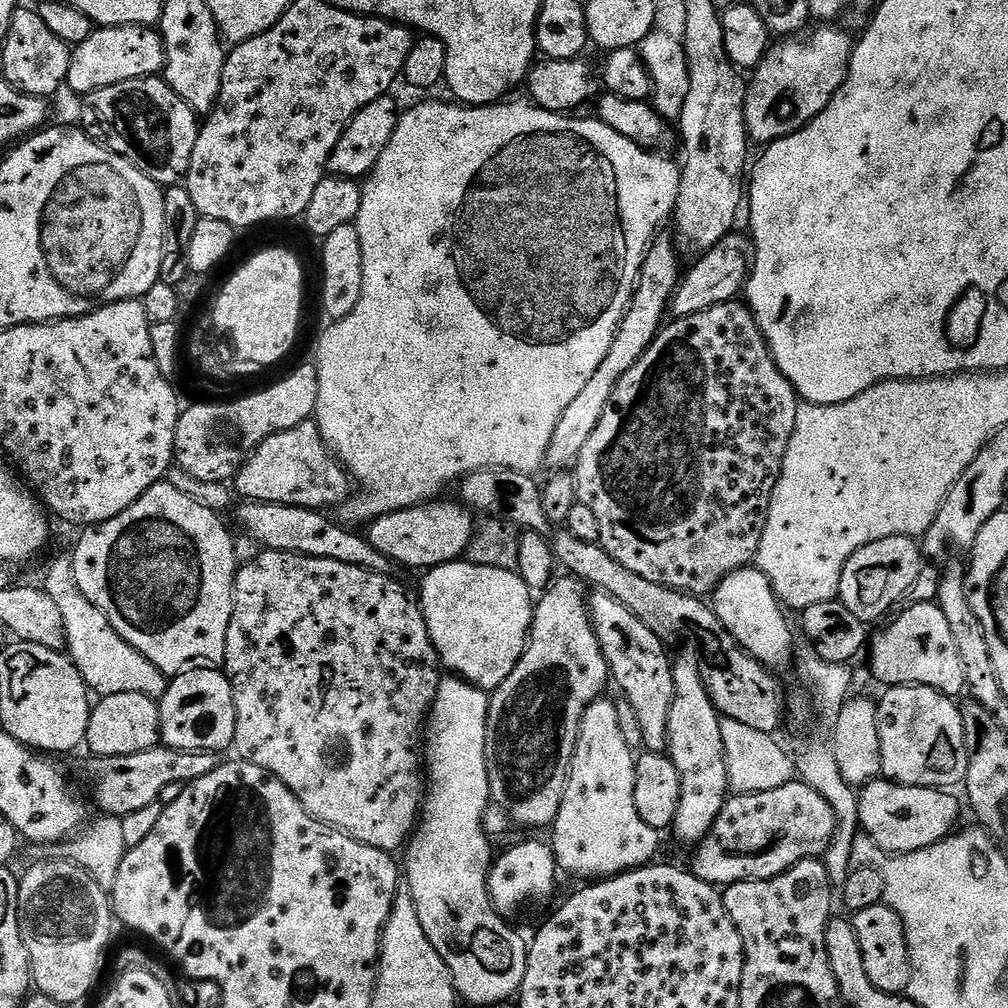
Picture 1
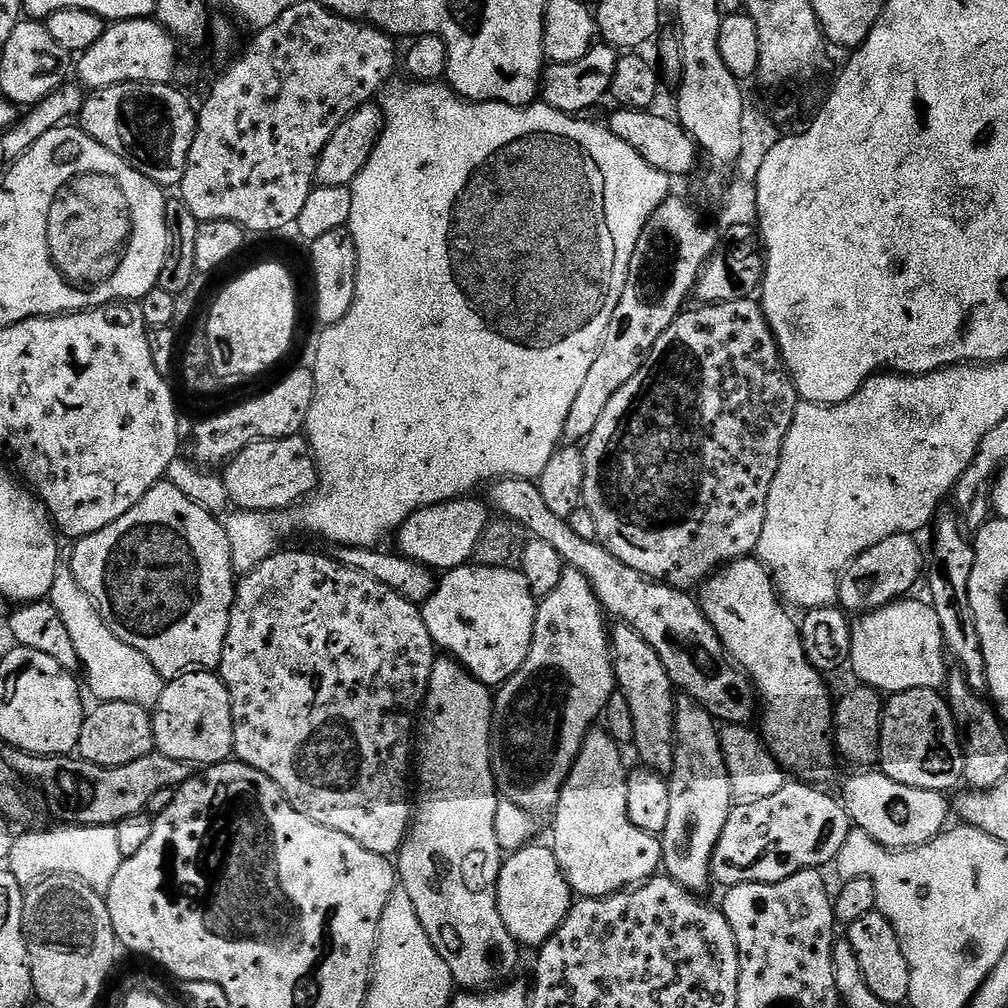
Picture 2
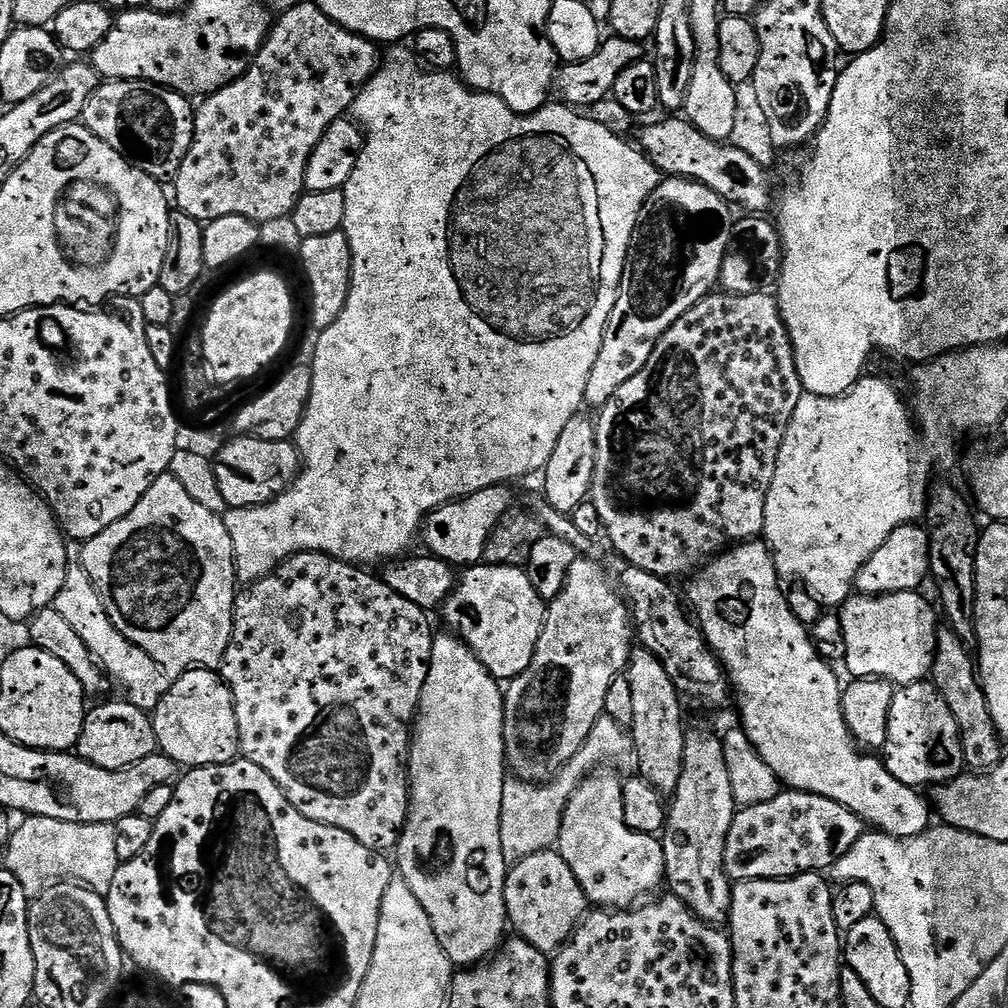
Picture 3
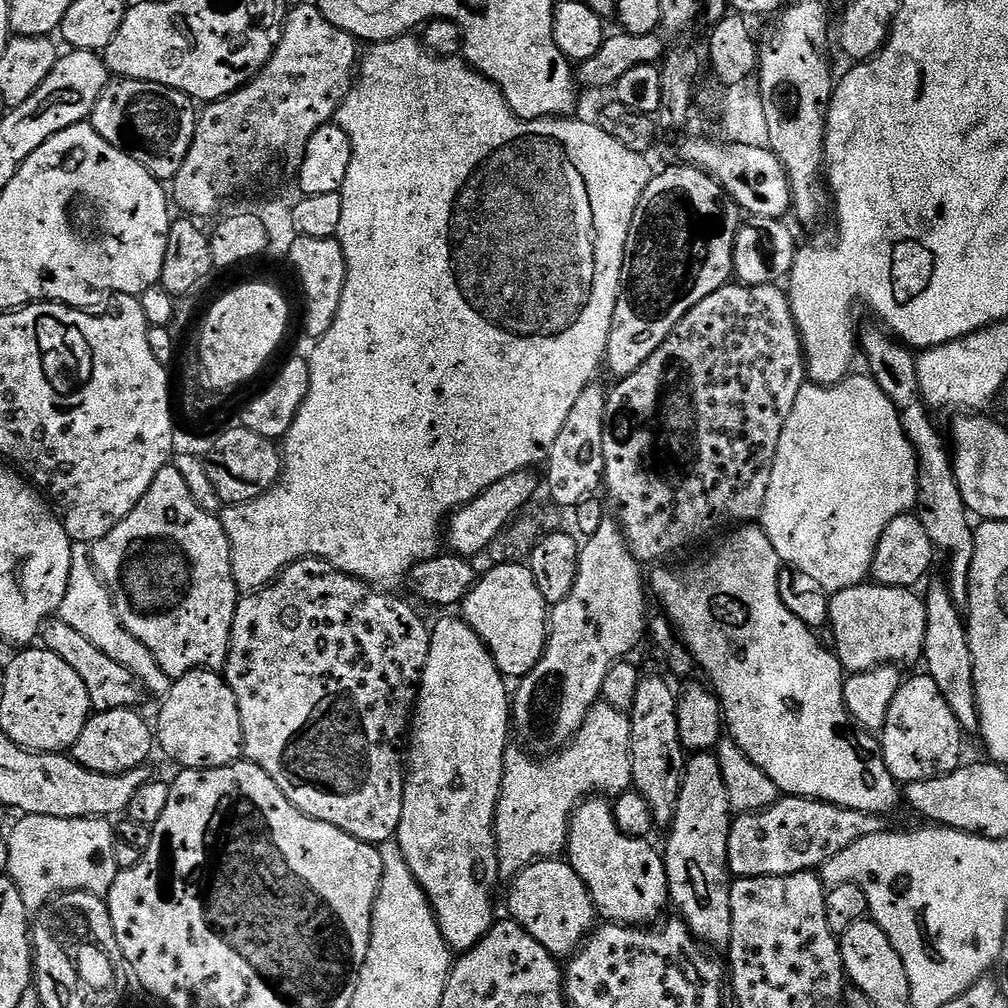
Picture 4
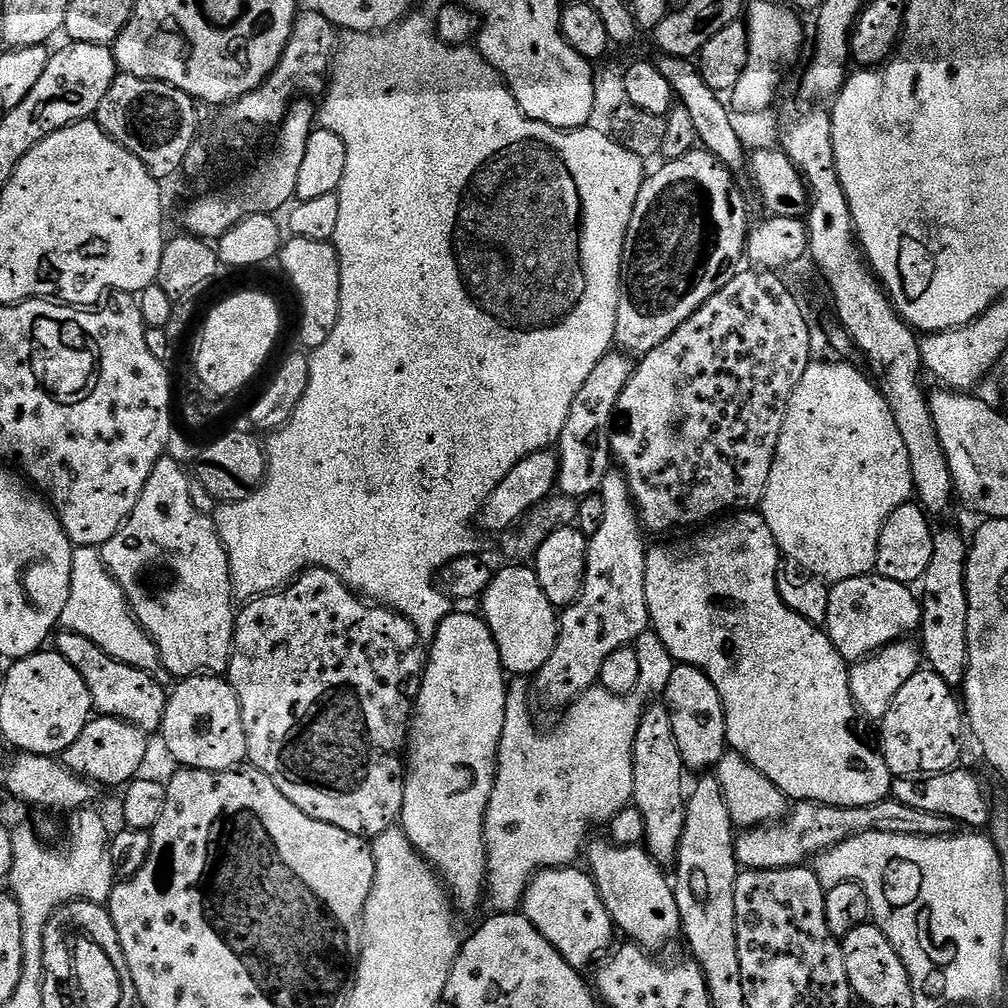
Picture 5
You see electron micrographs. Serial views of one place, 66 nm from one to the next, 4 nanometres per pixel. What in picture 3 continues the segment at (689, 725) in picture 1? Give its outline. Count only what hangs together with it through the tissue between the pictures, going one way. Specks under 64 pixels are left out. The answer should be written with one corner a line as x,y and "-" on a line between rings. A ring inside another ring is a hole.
700,728
694,729
693,732
691,729
684,738
682,778
678,778
678,786
670,797
670,807
666,812
666,823
662,833
666,858
664,875
667,891
678,897
693,914
702,918
707,924
723,925
732,910
733,881
728,879
724,869
724,851
726,838
730,834
730,826
737,811
734,790
730,790
730,774
726,771
723,739
712,732
703,732

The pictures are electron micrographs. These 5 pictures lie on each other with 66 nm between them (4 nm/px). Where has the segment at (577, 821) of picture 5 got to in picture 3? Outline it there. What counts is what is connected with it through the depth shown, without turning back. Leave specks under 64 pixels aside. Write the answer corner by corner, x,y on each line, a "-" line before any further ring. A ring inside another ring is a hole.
601,716
600,720
590,730
588,741
570,758
570,762
560,769
547,782
529,782
508,778
504,781
502,790
502,854
504,859
515,862
526,858
530,854
549,851
560,839
560,827
566,806
574,794
574,790
586,779
590,772
595,772
601,766
611,765
611,760
620,760
630,752
630,740
625,729
618,726
608,716

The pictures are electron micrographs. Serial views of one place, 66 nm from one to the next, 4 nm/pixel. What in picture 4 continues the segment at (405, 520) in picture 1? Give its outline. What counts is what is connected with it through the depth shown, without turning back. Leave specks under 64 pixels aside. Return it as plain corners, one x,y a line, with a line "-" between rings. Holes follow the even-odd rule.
525,470
506,474
502,482
494,482
482,493
476,496
468,504
461,504
456,511
452,513
446,524
446,544
448,544
453,553
465,558
473,558
485,551
492,539
510,523
513,518
520,515
521,511
533,503
532,495
536,492
535,471

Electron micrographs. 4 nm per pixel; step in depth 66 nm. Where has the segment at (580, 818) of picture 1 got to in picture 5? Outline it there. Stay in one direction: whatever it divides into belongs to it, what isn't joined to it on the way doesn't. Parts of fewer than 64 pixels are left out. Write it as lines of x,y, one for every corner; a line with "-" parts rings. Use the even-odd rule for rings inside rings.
593,839
586,848
587,871
598,886
598,894
613,924
629,941
649,954
660,954
667,944
681,939
680,915
673,881
647,848
622,848
607,839

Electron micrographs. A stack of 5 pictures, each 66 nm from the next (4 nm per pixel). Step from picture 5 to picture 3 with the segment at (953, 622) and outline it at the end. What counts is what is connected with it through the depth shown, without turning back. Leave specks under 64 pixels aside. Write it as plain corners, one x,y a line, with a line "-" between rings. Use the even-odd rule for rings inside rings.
941,627
936,634
936,653
930,680
935,684
938,694
942,694
946,706
950,706
950,714
954,714
965,765
972,770
987,770
1000,763
1005,755
1005,745
994,726
994,718
990,718
990,706
980,684
978,664
973,651
972,654
970,651
969,645
964,644
962,638
958,638
958,634
954,634
951,628

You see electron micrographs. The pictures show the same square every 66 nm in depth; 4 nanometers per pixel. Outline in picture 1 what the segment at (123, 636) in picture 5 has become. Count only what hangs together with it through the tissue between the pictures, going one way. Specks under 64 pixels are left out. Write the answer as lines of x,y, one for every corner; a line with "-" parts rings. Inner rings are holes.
71,555
56,557
44,576
42,587
50,599
58,605
62,614
62,626
66,626
66,638
68,639
67,655
73,666
82,674
84,685
97,697
110,694
146,694
151,700
159,701
168,689
169,677
154,666
141,654
137,648
130,646
110,626
106,614
78,590
78,578
74,578
74,562

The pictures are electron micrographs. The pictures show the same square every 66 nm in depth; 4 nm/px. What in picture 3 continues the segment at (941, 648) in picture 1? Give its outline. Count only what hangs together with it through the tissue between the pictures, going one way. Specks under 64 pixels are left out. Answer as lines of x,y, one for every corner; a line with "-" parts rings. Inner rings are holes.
919,591
895,592
881,596
862,596
853,594
839,605
838,617
842,626
843,637
846,642
843,667
848,667
849,677
875,678
888,680
894,686
921,683
931,673
934,654
936,653
936,634
938,612
926,597
920,596

